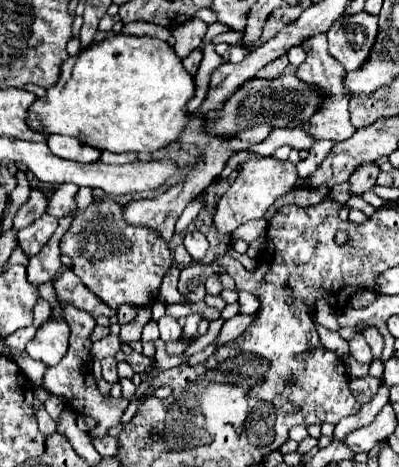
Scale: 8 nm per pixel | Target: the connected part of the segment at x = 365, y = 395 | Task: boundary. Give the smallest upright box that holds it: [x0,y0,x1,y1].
[349,376,381,404]

